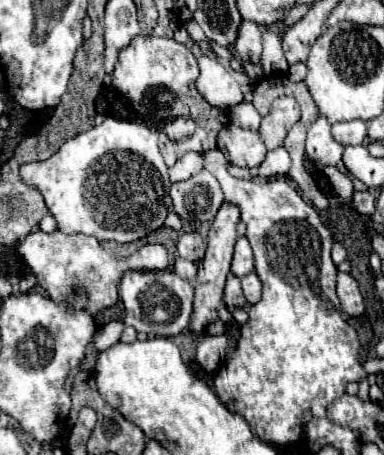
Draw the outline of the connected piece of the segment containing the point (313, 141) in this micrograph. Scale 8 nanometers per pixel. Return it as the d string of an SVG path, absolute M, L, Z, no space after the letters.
M319 115L317 121L307 131L307 155L309 155L309 159L313 159L319 165L333 165L339 171L347 173L347 169L341 161L341 153L343 153L343 145L333 139L329 121L323 115Z

